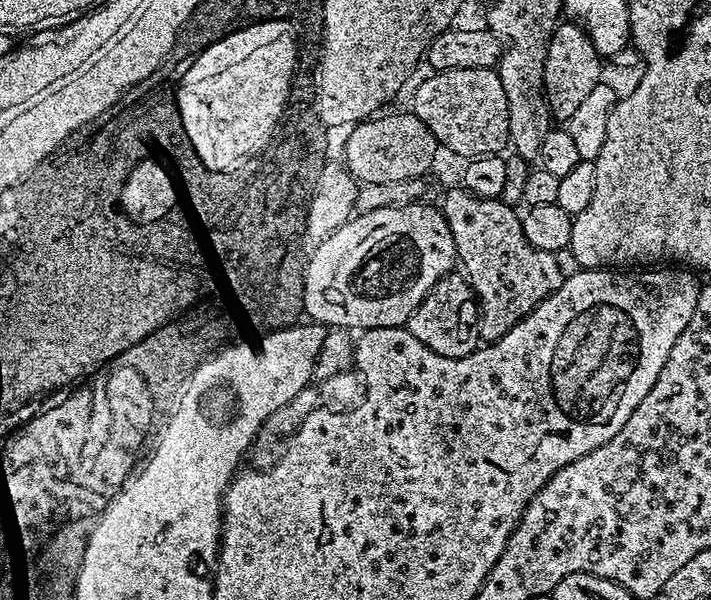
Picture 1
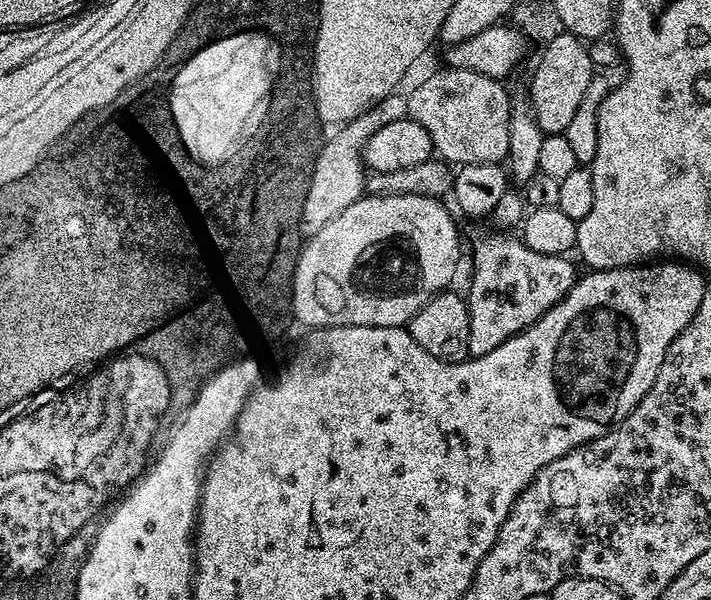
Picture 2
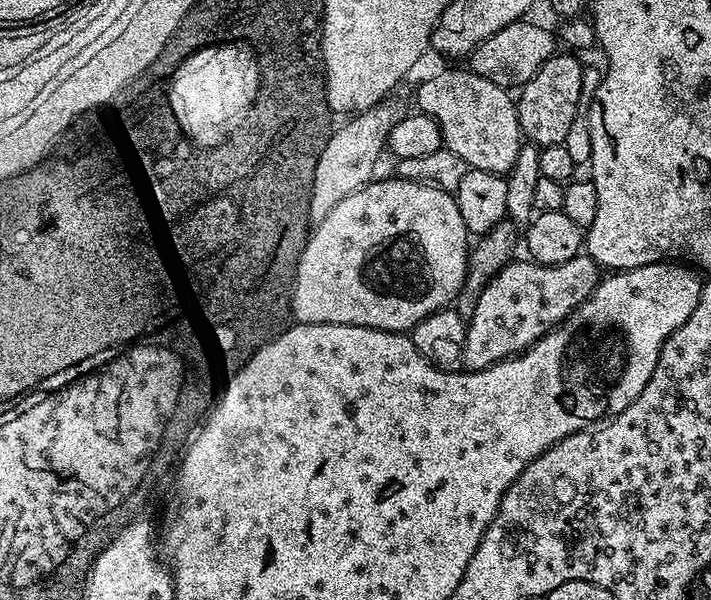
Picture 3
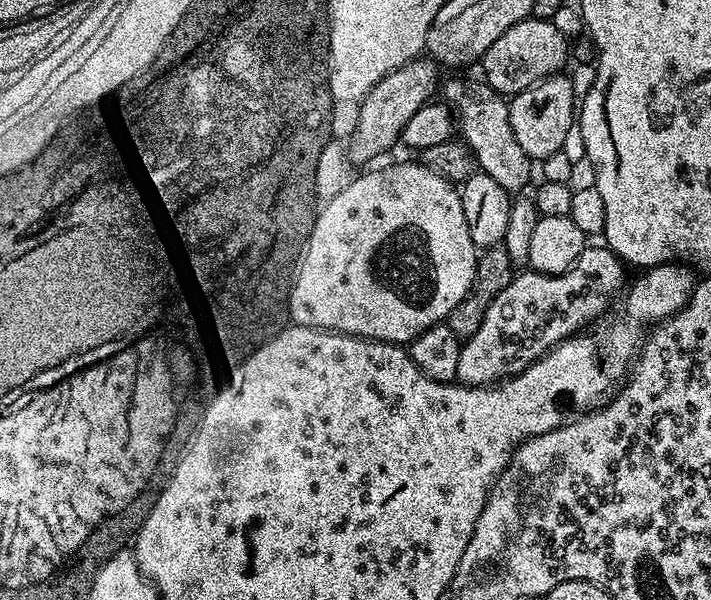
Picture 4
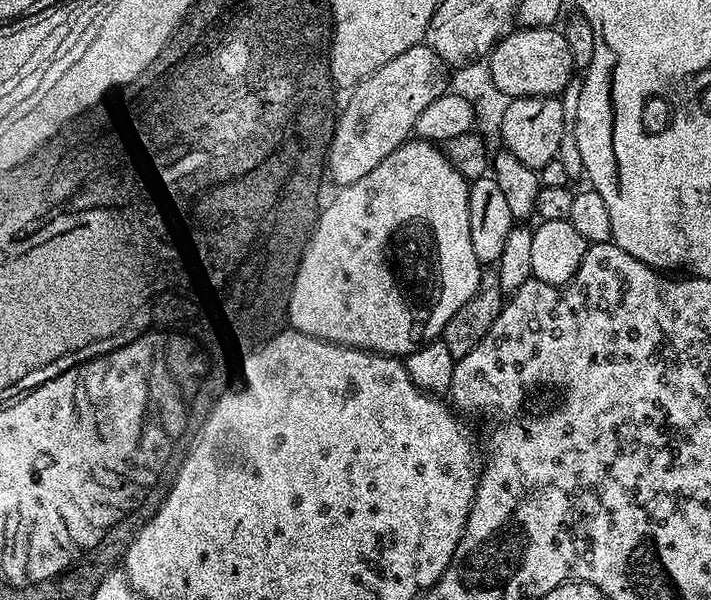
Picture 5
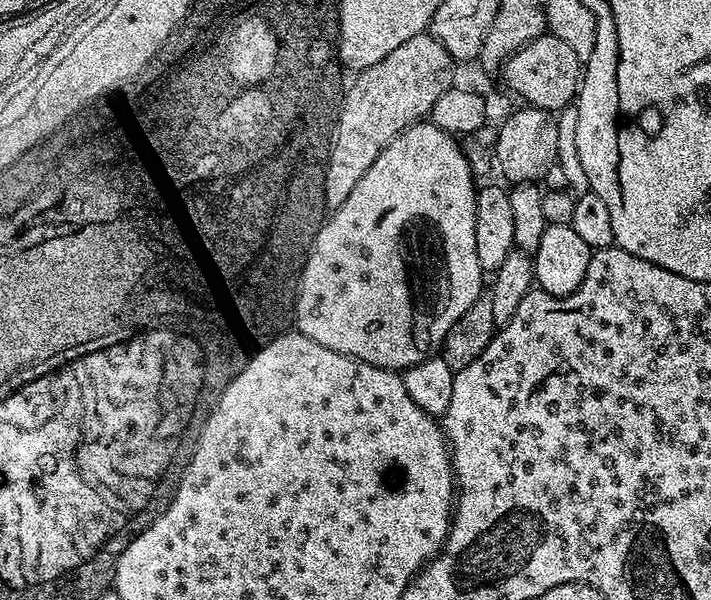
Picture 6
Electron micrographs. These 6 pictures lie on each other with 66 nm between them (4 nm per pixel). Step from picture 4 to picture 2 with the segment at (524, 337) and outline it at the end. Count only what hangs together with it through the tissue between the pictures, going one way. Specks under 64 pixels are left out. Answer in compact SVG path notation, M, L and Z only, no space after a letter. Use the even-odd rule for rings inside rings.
M512 234L480 236L472 248L472 285L466 291L470 338L468 356L490 354L502 342L519 332L527 332L559 300L562 300L578 279L578 271L567 255L551 256L530 250L523 239Z

